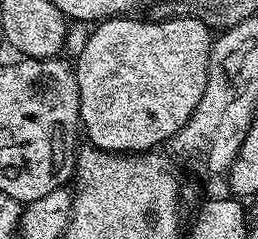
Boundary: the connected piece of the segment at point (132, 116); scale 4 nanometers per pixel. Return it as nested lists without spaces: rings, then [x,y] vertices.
[[[173,16],[171,20],[151,20],[149,18],[138,20],[133,24],[130,18],[115,18],[104,20],[97,25],[98,28],[82,44],[82,49],[78,52],[78,61],[73,61],[72,67],[76,74],[76,82],[80,90],[80,110],[78,118],[81,131],[87,136],[89,143],[95,148],[105,152],[116,152],[119,154],[146,154],[157,144],[162,144],[165,140],[173,141],[177,137],[179,130],[183,128],[192,118],[200,98],[204,94],[204,86],[208,82],[208,66],[210,65],[210,45],[212,43],[212,30],[195,16]]]

